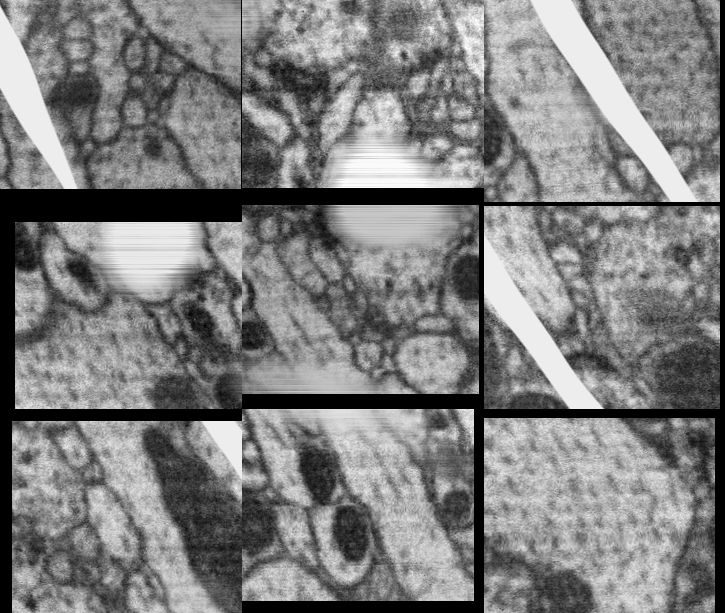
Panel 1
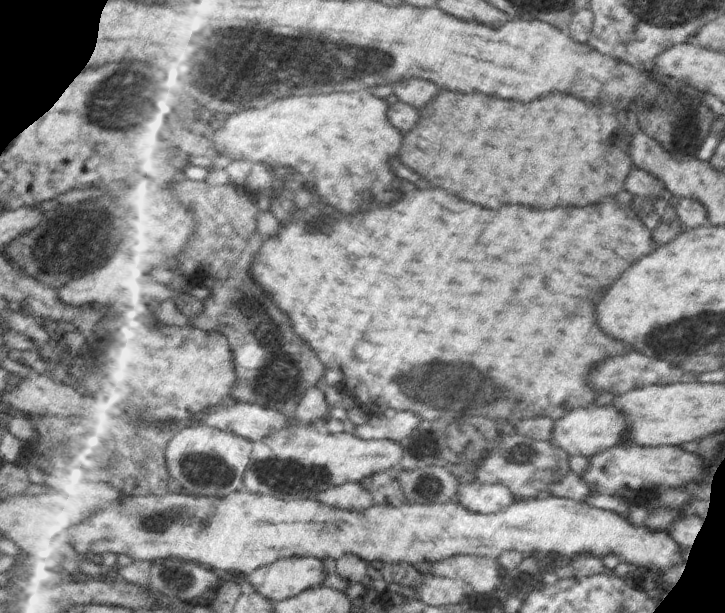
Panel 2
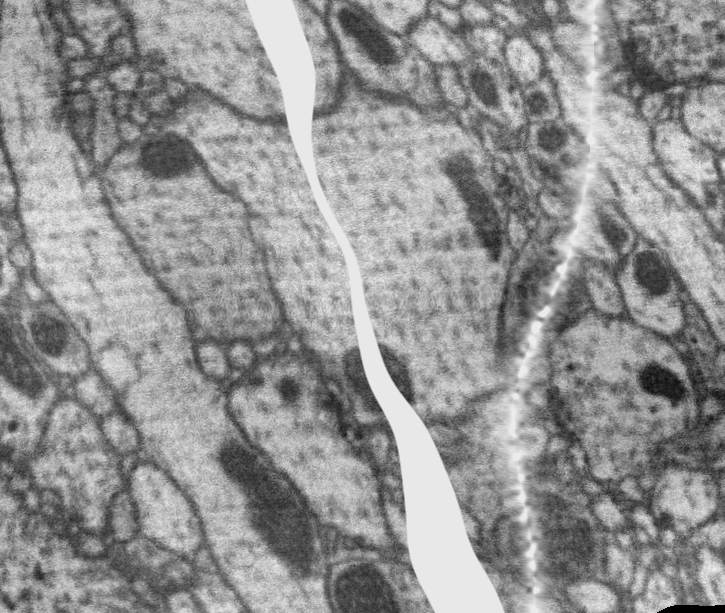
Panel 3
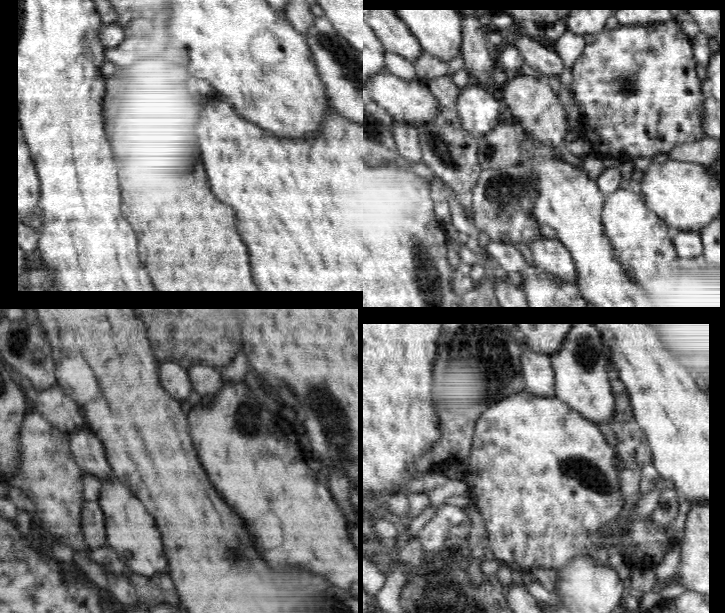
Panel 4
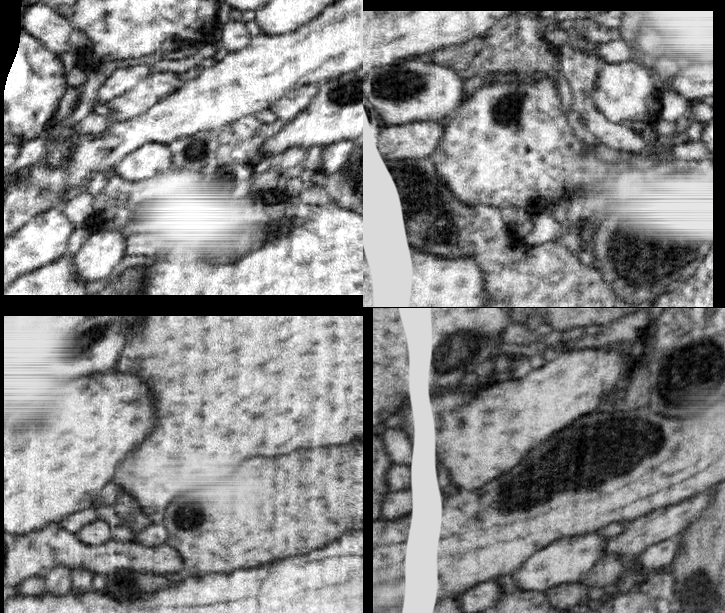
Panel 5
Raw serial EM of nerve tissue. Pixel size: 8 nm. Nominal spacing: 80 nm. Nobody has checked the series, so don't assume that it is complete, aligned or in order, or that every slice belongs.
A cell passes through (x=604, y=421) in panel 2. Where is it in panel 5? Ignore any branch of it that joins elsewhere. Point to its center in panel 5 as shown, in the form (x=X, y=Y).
(x=99, y=256)

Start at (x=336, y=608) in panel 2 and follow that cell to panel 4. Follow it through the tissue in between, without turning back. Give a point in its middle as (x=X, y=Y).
(x=683, y=195)

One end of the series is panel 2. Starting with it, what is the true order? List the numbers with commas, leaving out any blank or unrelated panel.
2, 1, 5, 3, 4

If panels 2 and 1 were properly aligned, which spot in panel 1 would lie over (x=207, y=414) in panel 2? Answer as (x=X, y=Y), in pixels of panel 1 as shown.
(x=303, y=565)

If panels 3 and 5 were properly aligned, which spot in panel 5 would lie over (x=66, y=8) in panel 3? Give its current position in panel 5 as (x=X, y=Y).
(x=18, y=570)

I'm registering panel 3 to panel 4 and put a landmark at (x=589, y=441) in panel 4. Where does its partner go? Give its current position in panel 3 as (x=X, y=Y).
(x=674, y=357)

